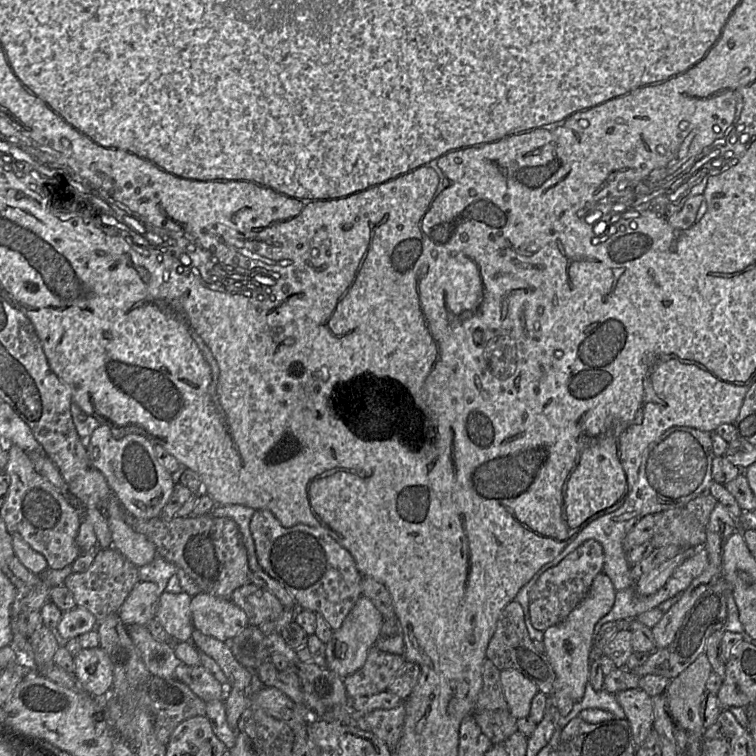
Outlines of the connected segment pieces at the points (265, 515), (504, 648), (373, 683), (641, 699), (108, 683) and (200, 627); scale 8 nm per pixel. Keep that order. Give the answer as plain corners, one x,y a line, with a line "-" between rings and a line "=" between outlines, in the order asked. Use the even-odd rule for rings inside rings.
256,510
251,518
250,532
261,568
296,600
299,609
321,614
333,631
340,629
345,619
362,597
364,576
356,566
353,556
325,530
298,524
283,527
269,510
=
516,600
509,602
502,610
495,632
487,646
486,658
491,660
500,671
506,669
519,671
537,686
540,693
546,696
552,693
556,678
555,672
545,652
538,651
530,638
523,608
=
374,646
369,650
365,664
344,679
349,698
387,691
405,663
402,655
386,653
=
640,687
621,691
615,696
631,725
634,743
639,747
653,730
653,698
=
100,647
81,649
74,657
74,676
84,692
92,696
110,695
113,685
113,666
=
206,592
192,596
190,611
194,629
222,642
250,626
242,609
230,600

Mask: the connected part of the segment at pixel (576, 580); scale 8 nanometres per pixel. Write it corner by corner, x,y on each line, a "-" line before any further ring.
587,540
556,566
545,570
529,593
529,614
533,627
544,632
562,622
587,595
597,574
602,572
604,552
596,540

